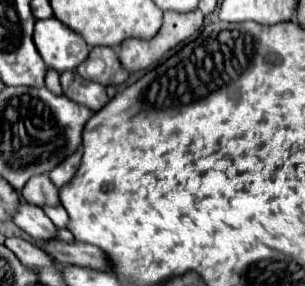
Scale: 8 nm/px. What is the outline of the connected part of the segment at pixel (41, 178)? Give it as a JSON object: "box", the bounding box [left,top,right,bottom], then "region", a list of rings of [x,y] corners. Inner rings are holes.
{"box":[22,175,60,207],"region":[[[38,175],[34,179],[30,179],[26,183],[26,187],[22,189],[22,197],[38,207],[46,207],[46,205],[60,205],[58,199],[58,187],[54,187],[54,183],[48,179],[48,175]]]}

